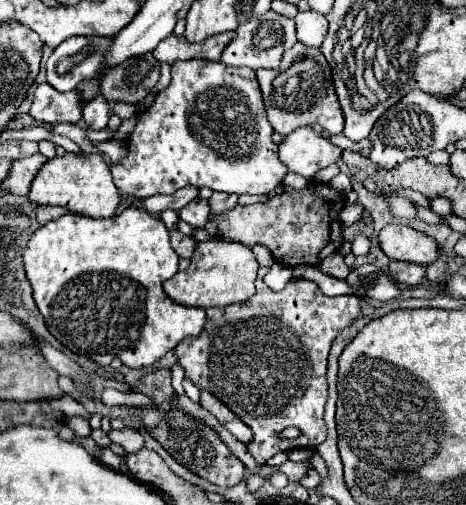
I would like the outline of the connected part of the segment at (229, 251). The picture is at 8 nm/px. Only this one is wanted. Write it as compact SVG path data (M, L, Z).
M200 242L190 258L190 266L184 272L178 272L174 278L164 282L166 294L182 304L196 308L210 306L230 306L246 302L256 294L256 272L258 262L252 250L240 242Z

